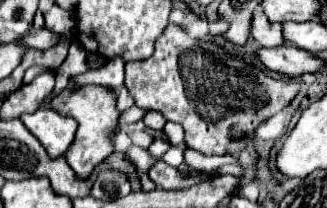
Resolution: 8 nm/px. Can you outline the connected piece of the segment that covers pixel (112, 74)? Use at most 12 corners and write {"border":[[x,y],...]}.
{"border":[[115,57],[97,71],[69,77],[77,85],[123,87],[125,61]]}

